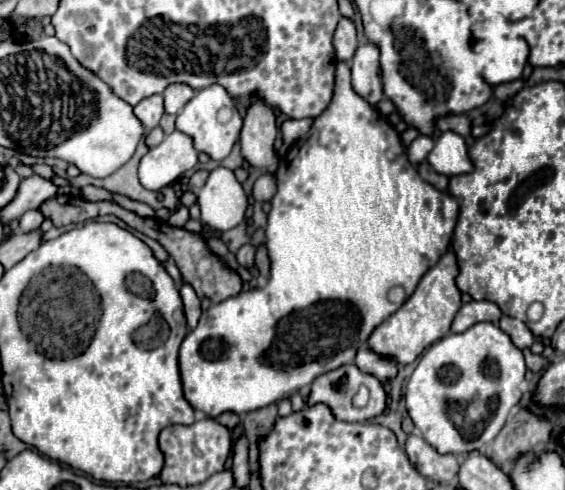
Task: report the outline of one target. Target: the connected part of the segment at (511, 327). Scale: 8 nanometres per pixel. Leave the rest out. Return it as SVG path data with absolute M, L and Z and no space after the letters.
M502 315L502 319L500 319L500 329L502 329L504 333L510 335L512 343L514 343L518 349L530 347L530 345L534 343L534 335L532 335L532 331L530 331L520 319Z

